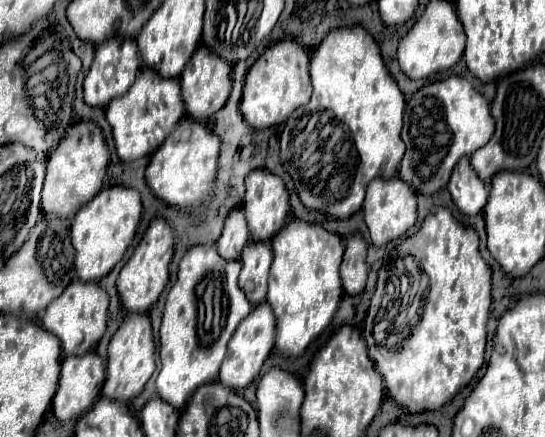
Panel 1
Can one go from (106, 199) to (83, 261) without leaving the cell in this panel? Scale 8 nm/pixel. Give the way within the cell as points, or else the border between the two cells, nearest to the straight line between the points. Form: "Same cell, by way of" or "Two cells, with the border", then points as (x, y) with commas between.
Same cell, by way of (96, 229)

